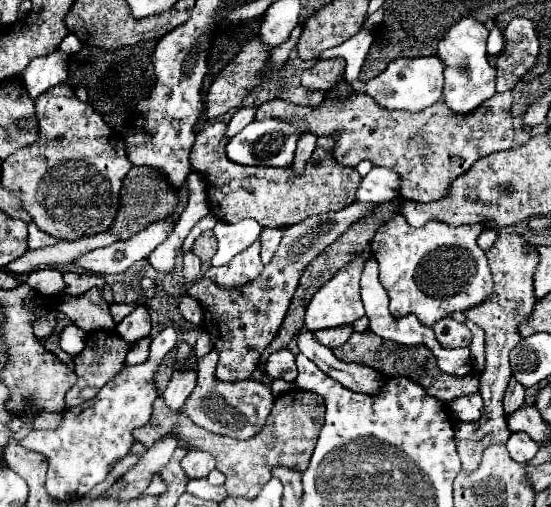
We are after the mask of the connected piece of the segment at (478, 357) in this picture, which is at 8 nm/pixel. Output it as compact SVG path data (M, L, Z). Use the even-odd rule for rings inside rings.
M466 321L466 325L472 331L472 343L470 343L472 359L476 363L476 369L482 371L482 367L484 367L484 331L478 325L470 323L470 321Z

